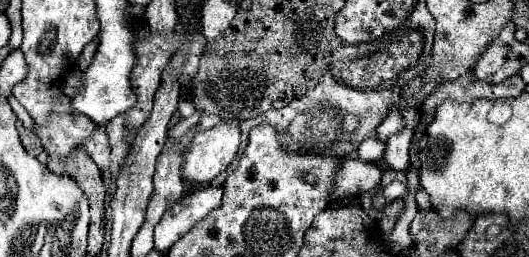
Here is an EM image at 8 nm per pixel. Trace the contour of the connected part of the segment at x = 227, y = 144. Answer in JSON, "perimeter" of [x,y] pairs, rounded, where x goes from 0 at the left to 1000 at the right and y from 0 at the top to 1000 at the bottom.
{"perimeter":[[[425,471],[395,510],[369,518],[350,580],[342,658],[346,704],[391,720],[418,665],[425,665],[448,611],[452,580],[452,471]]]}

